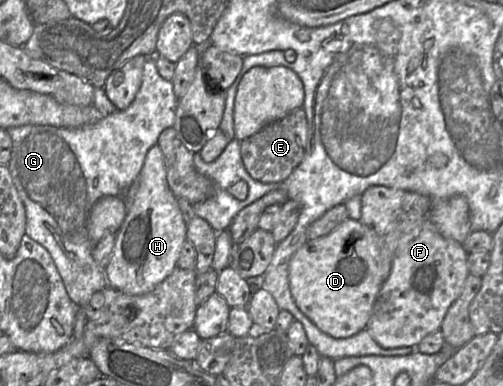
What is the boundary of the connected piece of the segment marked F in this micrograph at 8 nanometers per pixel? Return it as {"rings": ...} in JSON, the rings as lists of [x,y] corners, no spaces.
{"rings":[[[428,219],[405,234],[365,328],[375,342],[385,349],[416,347],[426,335],[439,330],[447,310],[462,292],[469,274],[467,258],[463,245],[442,236]]]}

